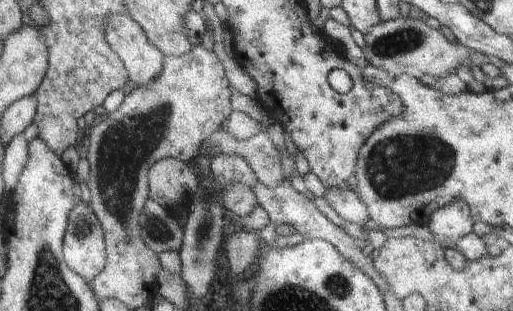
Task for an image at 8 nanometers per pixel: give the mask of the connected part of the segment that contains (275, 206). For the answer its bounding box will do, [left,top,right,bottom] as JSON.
[251,179,389,291]

